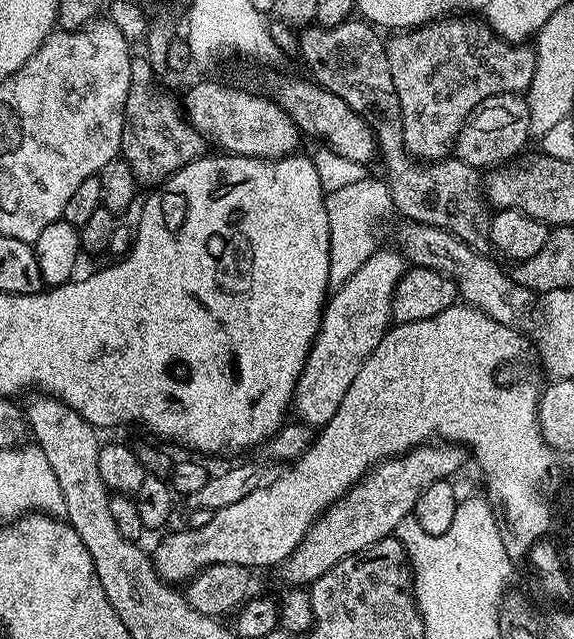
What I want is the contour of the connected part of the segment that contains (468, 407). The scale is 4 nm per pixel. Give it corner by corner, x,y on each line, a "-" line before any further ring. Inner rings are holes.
453,305
447,307
442,313
438,313
434,317
426,317
422,321
414,321
413,323
396,323
389,326
388,332
382,337
382,341
378,345
378,349
374,349
374,353
370,353
370,357
366,361
366,365
362,365
362,369
358,369
358,377
354,377
354,382
350,384
350,389
346,389
346,397
342,397
342,405
338,405
338,413
334,413
334,417
330,417
327,425
319,428
318,434
308,447
308,451
302,453
300,458
295,460
269,487
264,485
257,486
256,490
251,491
246,497
242,497
242,501
234,501
234,505
226,505
226,509
218,509
212,512
210,517
210,525
204,525
202,529
194,529
188,527
184,531
176,531
173,535
168,535
156,547
156,552
151,552
150,558
156,567
156,574
169,585
184,585
188,580
193,579
200,571
206,570
208,566
222,565
223,563
233,563
249,569
256,567
272,567
279,568
280,564
294,553
294,549
304,540
306,533
316,524
316,520
334,506
338,500
342,498
349,489
360,482
377,463
385,459
395,459
398,455
406,455
414,447
423,447
431,444
433,441
443,441
448,445
463,445
469,452
476,454
476,463
480,466
480,471
484,474
484,487
486,498
489,503
500,509
510,509
510,517
512,517
512,505
514,501
518,501
518,497
523,499
524,495
536,496
539,489
538,477
544,477
548,471
549,464
552,463
552,455
548,451
548,443
542,437
540,432
540,422
538,421
538,411
540,409
540,392
542,390
541,372
538,370
537,364
534,362
534,351
522,336
516,332
515,326
507,323
499,323
490,318
486,313
479,311
477,307
467,305
-
484,439
524,439
524,443
528,447
536,447
533,451
528,451
524,455
524,460
521,463
512,463
509,467
503,467
500,463
495,463
488,456
488,447
484,444

